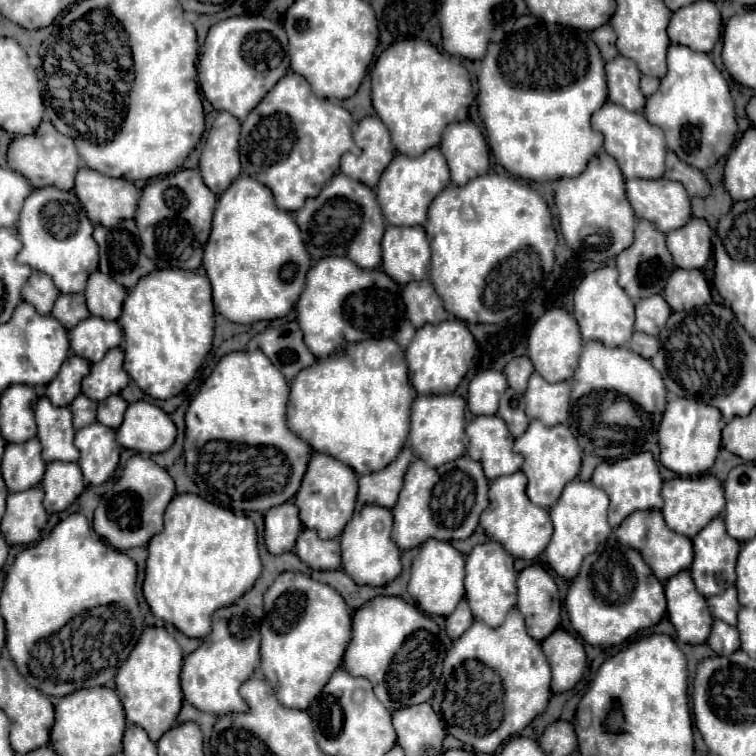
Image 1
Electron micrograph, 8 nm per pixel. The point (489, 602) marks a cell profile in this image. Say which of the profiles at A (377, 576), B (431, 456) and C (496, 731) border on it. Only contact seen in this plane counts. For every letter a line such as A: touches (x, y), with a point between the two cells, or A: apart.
A: apart
B: apart
C: touches (493, 626)

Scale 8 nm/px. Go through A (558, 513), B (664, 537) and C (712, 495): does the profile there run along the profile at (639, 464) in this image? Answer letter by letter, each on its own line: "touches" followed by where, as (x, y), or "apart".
A: touches (609, 501)
B: touches (637, 510)
C: touches (661, 496)

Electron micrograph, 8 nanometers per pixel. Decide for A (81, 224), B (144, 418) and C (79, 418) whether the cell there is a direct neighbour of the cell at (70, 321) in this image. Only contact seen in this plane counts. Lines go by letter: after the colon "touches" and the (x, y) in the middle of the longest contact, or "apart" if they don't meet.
A: touches (71, 293)
B: apart
C: apart

